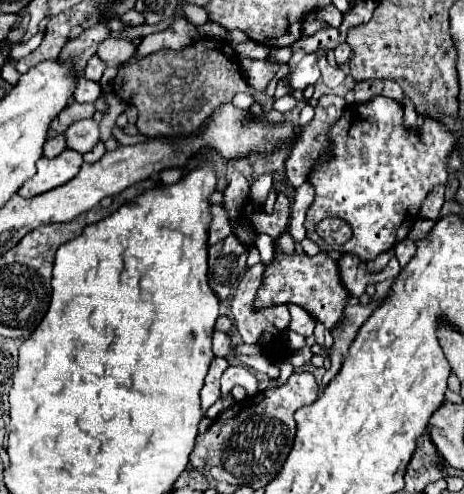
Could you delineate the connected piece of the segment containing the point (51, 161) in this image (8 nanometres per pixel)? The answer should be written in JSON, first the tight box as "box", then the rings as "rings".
{"box":[18,148,84,198],"rings":[[[66,148],[64,152],[60,152],[54,158],[42,156],[36,162],[36,168],[38,168],[36,174],[24,182],[22,190],[18,190],[18,194],[24,198],[32,198],[36,194],[58,188],[58,186],[70,182],[80,172],[82,162],[84,162],[82,154],[78,154],[76,150],[70,150],[70,148]]]}

